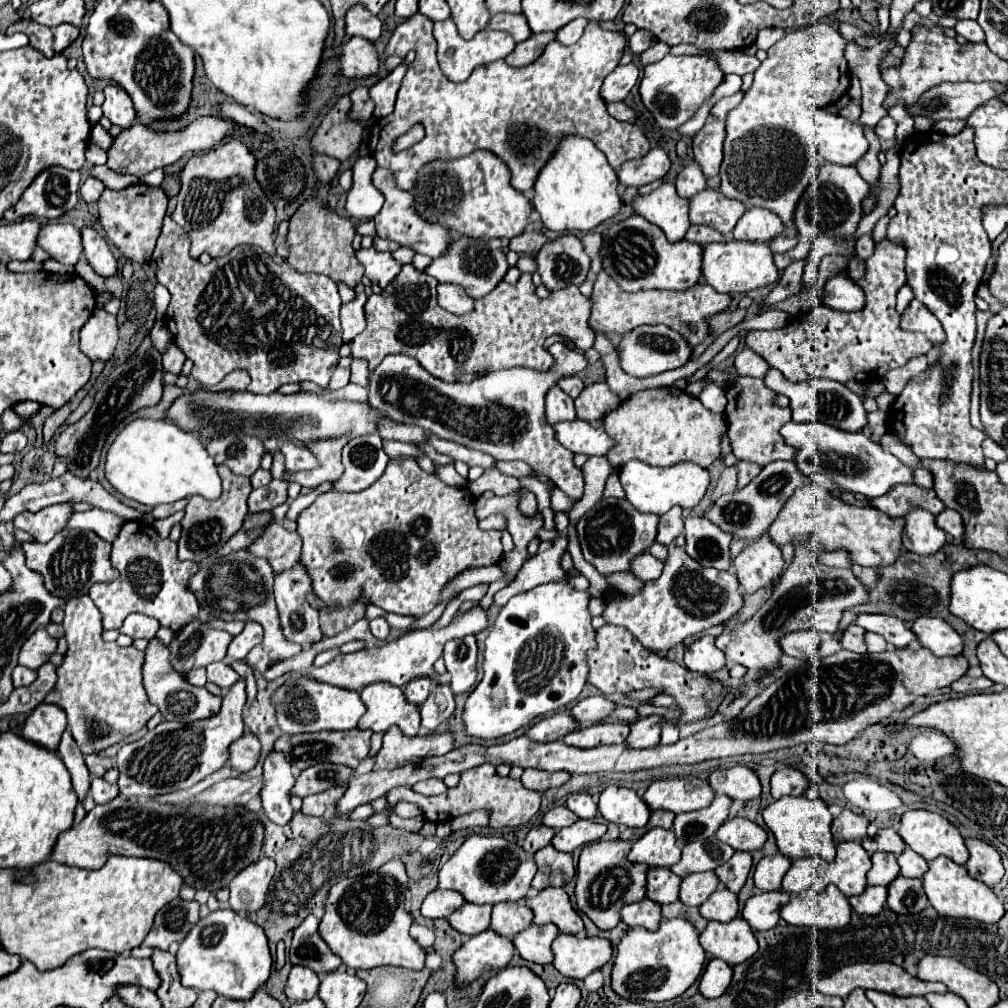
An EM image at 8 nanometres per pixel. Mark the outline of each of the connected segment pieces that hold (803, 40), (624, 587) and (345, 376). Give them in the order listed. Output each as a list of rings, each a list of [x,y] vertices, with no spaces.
[[[815,22],[807,28],[787,32],[777,44],[773,44],[767,50],[767,58],[755,70],[755,80],[747,90],[745,98],[737,108],[733,108],[727,114],[727,126],[725,126],[727,138],[723,148],[723,164],[719,172],[721,176],[719,190],[727,198],[739,200],[747,206],[759,206],[775,212],[783,220],[787,236],[795,236],[793,216],[799,196],[805,192],[809,182],[817,178],[821,164],[833,164],[819,154],[813,112],[819,108],[827,110],[827,107],[837,102],[849,88],[851,74],[847,68],[847,60],[843,56],[847,44],[849,40],[845,40],[839,28],[831,26],[829,22]]]
[[[613,572],[607,576],[607,584],[619,592],[637,592],[643,586],[643,582],[637,580],[631,572]]]
[[[337,368],[327,388],[329,388],[329,390],[335,390],[335,388],[343,388],[343,386],[349,382],[349,376],[351,376],[351,368]]]

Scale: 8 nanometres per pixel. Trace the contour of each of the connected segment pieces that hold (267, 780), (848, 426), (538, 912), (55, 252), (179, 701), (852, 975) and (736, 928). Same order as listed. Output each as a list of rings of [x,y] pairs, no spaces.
[[[271,750],[263,762],[263,810],[269,820],[275,824],[287,824],[293,816],[293,808],[289,804],[289,790],[295,778],[291,774],[291,766],[287,764],[283,752]]]
[[[769,368],[765,374],[765,384],[769,388],[773,388],[779,394],[785,394],[791,400],[791,412],[793,412],[793,420],[817,420],[817,404],[831,404],[831,416],[837,418],[837,428],[849,430],[849,432],[857,432],[861,428],[867,426],[867,418],[865,418],[865,408],[861,398],[851,392],[845,384],[839,384],[835,380],[825,380],[825,378],[817,378],[817,380],[807,380],[801,384],[793,384],[789,380],[785,380],[781,376],[779,370]]]
[[[545,888],[535,898],[529,898],[527,906],[535,914],[535,924],[553,922],[561,932],[567,934],[577,934],[583,930],[583,920],[573,910],[571,900],[563,888]]]
[[[43,224],[37,246],[61,264],[75,264],[81,256],[81,234],[73,224]]]
[[[153,638],[147,644],[147,648],[145,648],[143,684],[145,684],[145,690],[147,690],[149,700],[155,706],[159,706],[159,712],[163,714],[165,720],[183,722],[183,718],[185,718],[187,722],[193,722],[193,720],[209,718],[209,716],[217,714],[219,712],[219,706],[221,706],[221,696],[213,696],[207,688],[199,688],[199,686],[189,684],[183,676],[179,676],[171,668],[171,664],[169,664],[169,650],[159,638]]]
[[[859,962],[859,964],[851,964],[851,966],[843,966],[837,972],[833,972],[831,976],[821,978],[815,988],[821,994],[829,994],[829,996],[849,996],[851,990],[855,988],[863,988],[863,990],[879,990],[879,992],[887,992],[887,994],[899,994],[899,996],[925,996],[929,992],[937,992],[937,994],[945,994],[947,986],[941,982],[923,982],[915,976],[911,976],[907,970],[903,970],[901,966],[893,964],[893,962]]]
[[[735,918],[727,924],[709,922],[701,932],[699,942],[707,954],[725,960],[731,966],[745,962],[759,948],[751,926],[743,918]]]

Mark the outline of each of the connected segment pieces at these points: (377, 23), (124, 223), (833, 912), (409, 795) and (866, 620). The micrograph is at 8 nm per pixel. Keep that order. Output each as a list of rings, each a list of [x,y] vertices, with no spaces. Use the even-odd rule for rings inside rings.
[[[355,4],[353,8],[349,8],[349,12],[345,14],[345,32],[347,36],[361,36],[365,40],[377,40],[381,34],[381,20],[367,12],[367,8],[363,8],[361,4]]]
[[[137,184],[125,190],[106,188],[99,198],[99,222],[107,238],[119,248],[121,256],[131,262],[147,262],[155,250],[157,238],[161,234],[163,216],[167,212],[167,196],[161,187]]]
[[[831,884],[819,894],[807,890],[801,894],[791,894],[789,904],[781,908],[781,918],[791,926],[843,928],[851,918],[851,906],[847,896]]]
[[[481,764],[477,768],[471,768],[467,772],[461,774],[461,780],[455,788],[449,788],[445,794],[439,796],[423,796],[413,792],[411,788],[393,788],[387,796],[389,804],[395,806],[399,800],[405,802],[413,802],[421,808],[423,816],[427,816],[429,822],[447,822],[455,816],[467,814],[467,812],[475,812],[475,810],[485,810],[489,812],[489,826],[491,828],[505,828],[505,826],[519,826],[529,822],[529,818],[539,810],[541,804],[541,794],[535,790],[527,790],[521,780],[513,780],[513,778],[501,778],[495,772],[495,766],[491,764]]]
[[[857,614],[855,624],[861,626],[863,630],[881,634],[895,648],[905,648],[909,642],[915,640],[915,634],[911,632],[911,628],[903,620],[899,620],[895,616],[887,616],[887,614]]]

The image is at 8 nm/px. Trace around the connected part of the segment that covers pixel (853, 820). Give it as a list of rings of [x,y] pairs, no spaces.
[[[843,810],[835,820],[833,820],[833,826],[831,826],[831,832],[833,832],[833,838],[835,842],[843,842],[843,840],[855,840],[855,842],[861,842],[865,836],[867,836],[867,818],[851,812],[851,810]]]

